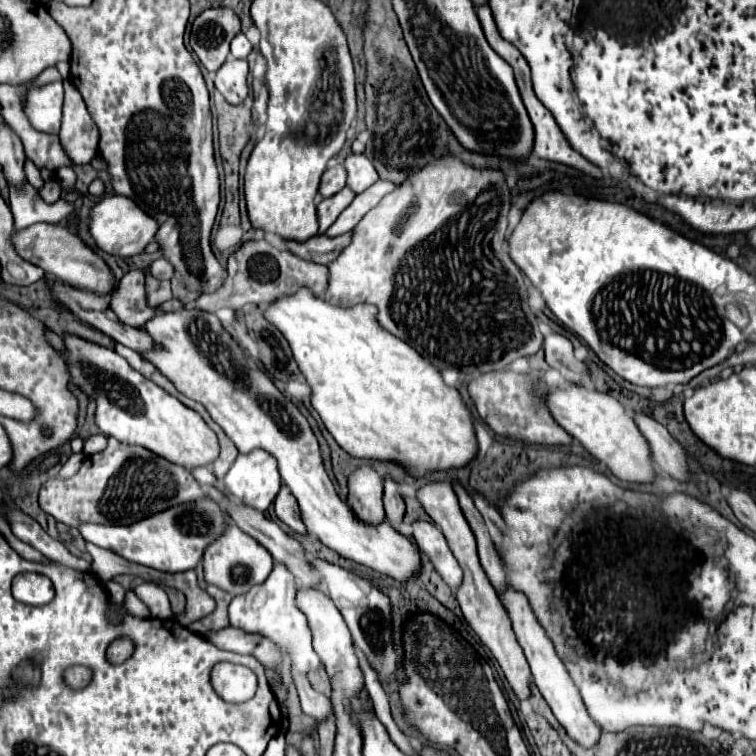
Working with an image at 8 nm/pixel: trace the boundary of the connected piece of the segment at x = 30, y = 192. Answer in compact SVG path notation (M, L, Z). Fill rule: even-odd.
M27 183L23 187L23 193L15 193L15 189L11 189L9 207L15 217L15 229L25 229L33 223L59 223L73 209L79 209L81 201L77 199L75 203L67 203L59 199L57 203L47 205L41 195Z

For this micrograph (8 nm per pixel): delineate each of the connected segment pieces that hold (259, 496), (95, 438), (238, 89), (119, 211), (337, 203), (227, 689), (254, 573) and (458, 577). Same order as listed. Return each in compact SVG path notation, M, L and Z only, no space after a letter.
M267 451L239 455L223 481L233 497L257 511L267 511L281 489L277 461Z
M91 435L91 437L85 441L85 445L83 445L83 455L89 457L89 455L93 455L93 453L97 453L97 451L103 451L105 445L107 445L107 437L105 437L105 435Z
M227 59L215 75L215 89L225 97L227 103L239 105L247 99L247 61Z
M111 195L103 197L97 205L93 205L89 215L89 233L95 239L97 247L105 253L119 255L119 257L133 257L137 253L143 253L147 243L153 239L157 225L155 219L147 217L131 199L123 195Z
M347 187L343 191L339 191L337 195L329 197L329 199L323 199L319 205L317 205L317 219L319 219L319 233L325 233L333 223L335 219L339 217L339 213L353 201L355 193L351 193Z
M221 663L215 665L215 673L211 673L211 681L215 685L215 691L225 701L247 701L255 695L257 679L255 673L243 665L233 663Z
M227 521L223 533L205 549L203 569L207 583L217 585L219 589L231 595L241 595L249 591L253 585L263 583L267 579L267 575L273 569L273 557L253 537L247 537L239 527L235 527L233 521Z
M415 521L413 523L413 537L415 537L419 549L423 549L423 553L429 557L435 571L447 583L447 587L451 587L451 591L455 591L463 581L463 569L459 567L457 559L453 557L439 527L435 523Z

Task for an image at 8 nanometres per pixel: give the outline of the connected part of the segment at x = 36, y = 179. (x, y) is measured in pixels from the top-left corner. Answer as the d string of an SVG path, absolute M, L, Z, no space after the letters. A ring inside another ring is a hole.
M27 159L25 169L27 169L27 181L29 181L29 183L31 183L31 185L33 185L37 191L39 191L39 189L43 187L43 179L39 177L39 171L35 169L35 165L33 165L29 159Z

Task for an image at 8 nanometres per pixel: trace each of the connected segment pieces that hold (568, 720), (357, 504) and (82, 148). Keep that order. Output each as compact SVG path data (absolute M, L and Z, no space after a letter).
M507 587L507 593L503 593L501 603L505 605L505 611L511 615L513 631L515 631L515 635L519 639L519 645L525 651L525 657L527 657L531 673L533 673L533 683L539 687L541 695L545 697L547 705L553 711L553 715L557 717L557 721L563 725L563 729L567 731L567 735L573 741L577 741L585 749L593 749L601 739L601 729L591 721L591 717L589 717L589 713L587 713L587 709L585 709L585 705L581 701L581 695L579 695L577 687L573 685L573 681L571 681L565 665L561 663L561 659L557 657L557 653L553 649L553 643L549 641L549 637L545 635L545 631L539 625L537 617L533 615L527 597L523 597L523 593L515 593L511 587Z
M363 463L349 475L347 503L363 521L383 521L383 477L371 463Z
M69 79L63 81L64 104L62 109L61 147L77 165L91 163L97 155L99 131L89 111L81 101L81 94Z

